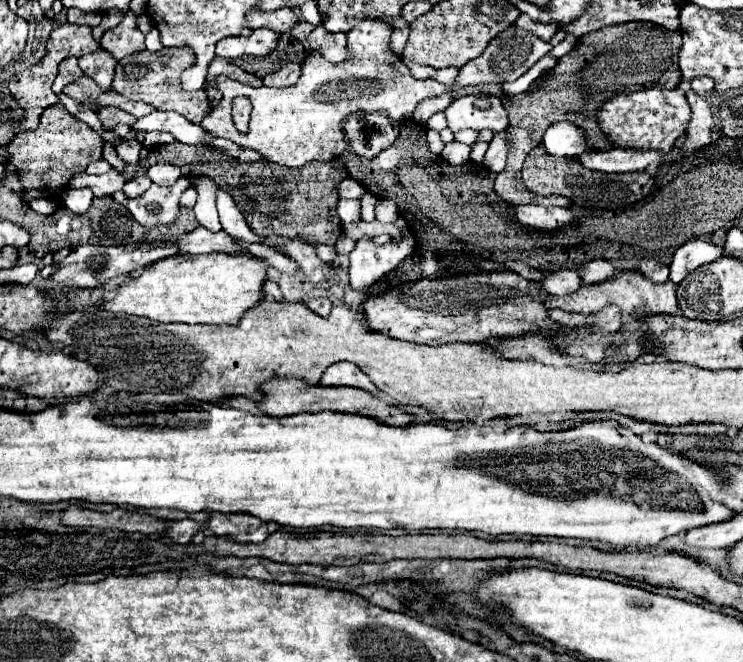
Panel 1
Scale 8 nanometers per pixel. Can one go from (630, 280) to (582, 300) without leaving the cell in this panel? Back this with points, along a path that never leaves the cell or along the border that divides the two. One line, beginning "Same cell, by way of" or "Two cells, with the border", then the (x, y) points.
Same cell, by way of (610, 291)

